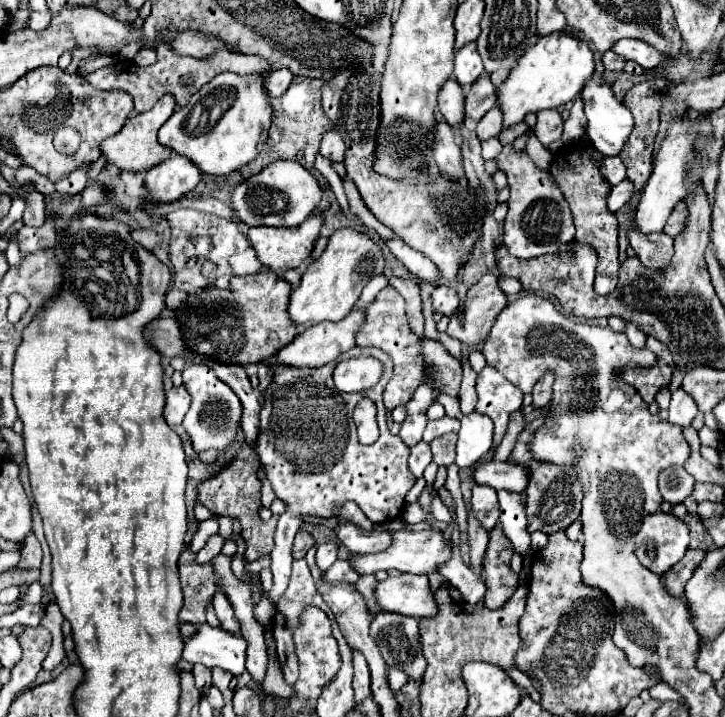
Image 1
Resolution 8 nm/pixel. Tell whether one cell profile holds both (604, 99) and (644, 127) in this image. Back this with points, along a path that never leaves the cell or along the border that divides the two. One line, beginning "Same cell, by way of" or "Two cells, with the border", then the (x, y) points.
Two cells, with the border (617, 156), (622, 152), (631, 131), (634, 129), (633, 116), (622, 100)

